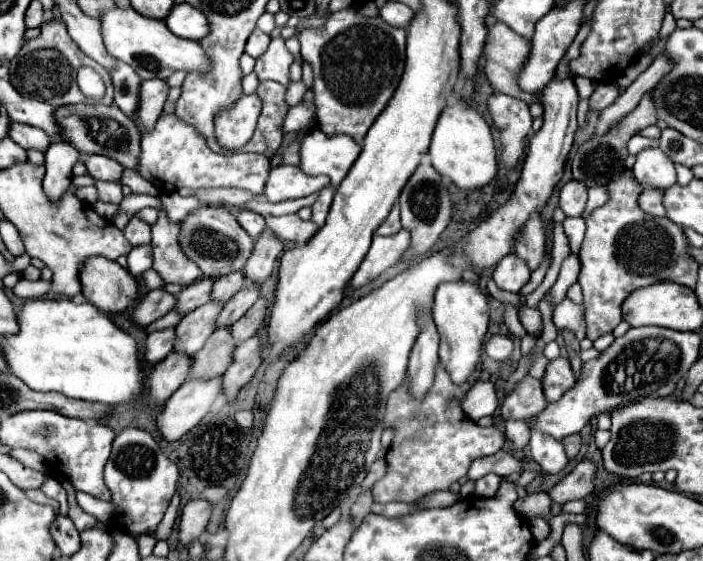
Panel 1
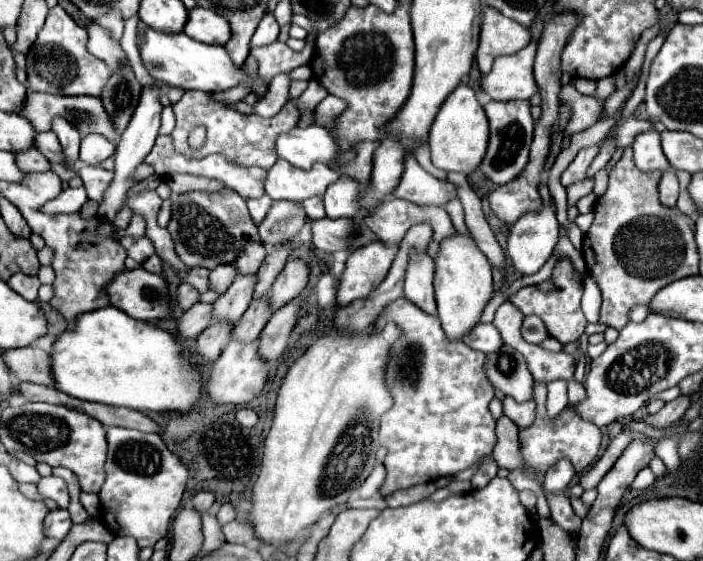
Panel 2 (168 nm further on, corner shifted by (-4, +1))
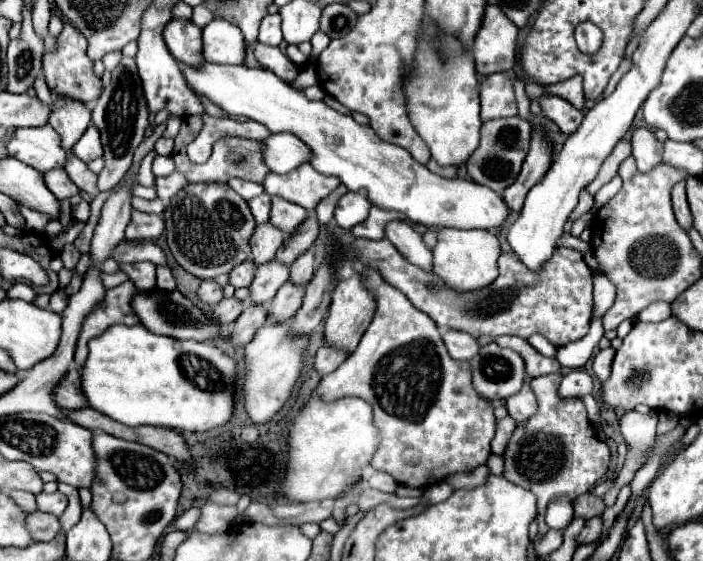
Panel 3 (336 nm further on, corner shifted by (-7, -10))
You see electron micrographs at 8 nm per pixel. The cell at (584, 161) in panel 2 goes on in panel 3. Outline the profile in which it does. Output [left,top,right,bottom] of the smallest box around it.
[570,189,594,221]

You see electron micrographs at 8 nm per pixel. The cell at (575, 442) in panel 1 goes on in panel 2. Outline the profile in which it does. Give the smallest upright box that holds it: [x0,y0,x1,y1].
[509,382,601,517]

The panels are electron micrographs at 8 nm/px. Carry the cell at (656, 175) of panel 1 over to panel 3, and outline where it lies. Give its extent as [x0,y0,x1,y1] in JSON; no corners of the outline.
[630,129,664,173]

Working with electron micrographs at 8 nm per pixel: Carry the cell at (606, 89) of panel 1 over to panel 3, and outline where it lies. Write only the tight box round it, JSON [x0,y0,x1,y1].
[540,95,584,135]

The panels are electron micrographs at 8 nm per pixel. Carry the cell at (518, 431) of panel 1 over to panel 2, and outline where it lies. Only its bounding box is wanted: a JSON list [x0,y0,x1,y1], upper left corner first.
[503,396,535,428]

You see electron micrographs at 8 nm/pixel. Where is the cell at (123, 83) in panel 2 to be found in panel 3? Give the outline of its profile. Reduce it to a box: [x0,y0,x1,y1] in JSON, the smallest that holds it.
[92,57,148,193]

